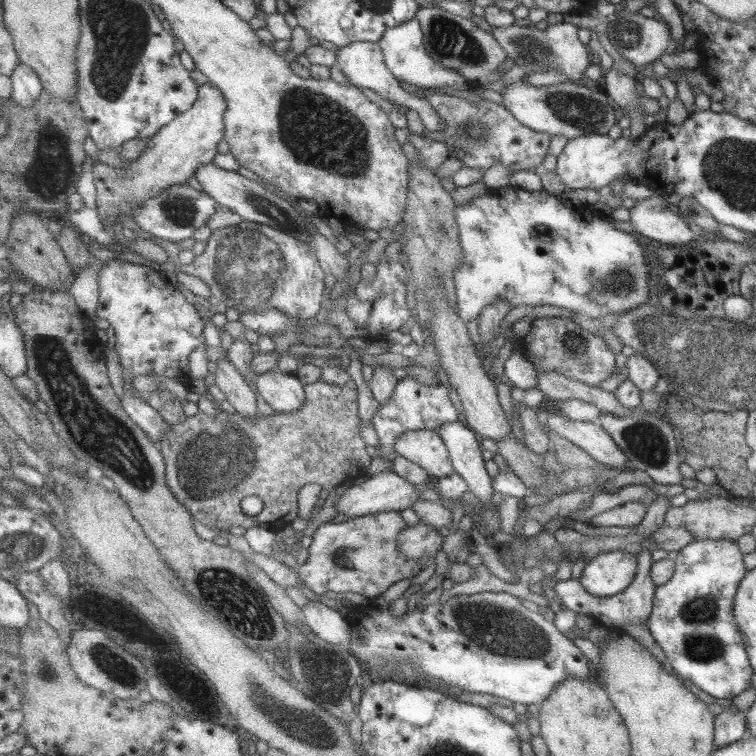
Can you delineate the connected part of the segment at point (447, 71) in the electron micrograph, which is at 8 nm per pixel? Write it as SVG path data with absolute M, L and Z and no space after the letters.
M416 18L394 26L378 40L379 48L384 56L384 63L389 72L405 87L414 90L428 88L451 88L457 90L475 89L476 85L468 81L460 72L452 68L442 67L430 57L422 40L422 27Z

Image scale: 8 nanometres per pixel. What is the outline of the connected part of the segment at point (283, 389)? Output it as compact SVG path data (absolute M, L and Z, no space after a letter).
M277 367L259 375L255 388L275 412L291 414L306 403L306 384L297 373L283 373Z

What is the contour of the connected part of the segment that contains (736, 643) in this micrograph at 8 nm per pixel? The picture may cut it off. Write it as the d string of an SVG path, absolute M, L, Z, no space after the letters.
M689 541L677 551L671 578L655 587L651 614L645 622L670 668L717 699L731 700L752 686L753 670L732 609L734 594L746 571L736 541Z

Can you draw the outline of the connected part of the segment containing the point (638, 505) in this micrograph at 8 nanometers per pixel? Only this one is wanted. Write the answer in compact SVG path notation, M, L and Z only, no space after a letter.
M625 502L591 516L587 523L592 528L595 528L595 526L632 527L641 522L645 511L646 507L641 502Z

